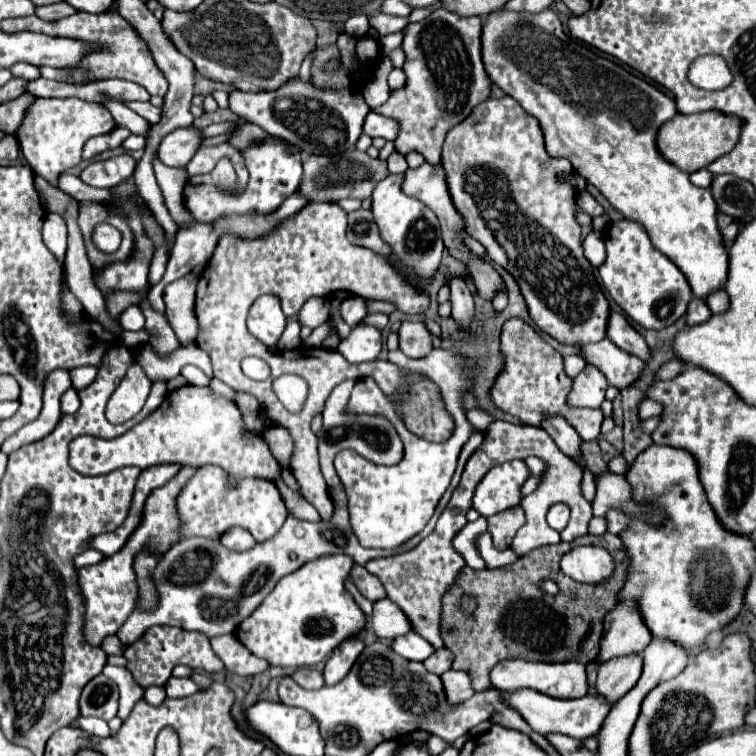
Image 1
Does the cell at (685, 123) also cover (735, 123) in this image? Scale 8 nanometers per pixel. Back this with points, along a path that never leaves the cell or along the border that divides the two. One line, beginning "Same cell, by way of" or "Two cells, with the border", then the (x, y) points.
Same cell, by way of (709, 117), (722, 130)

